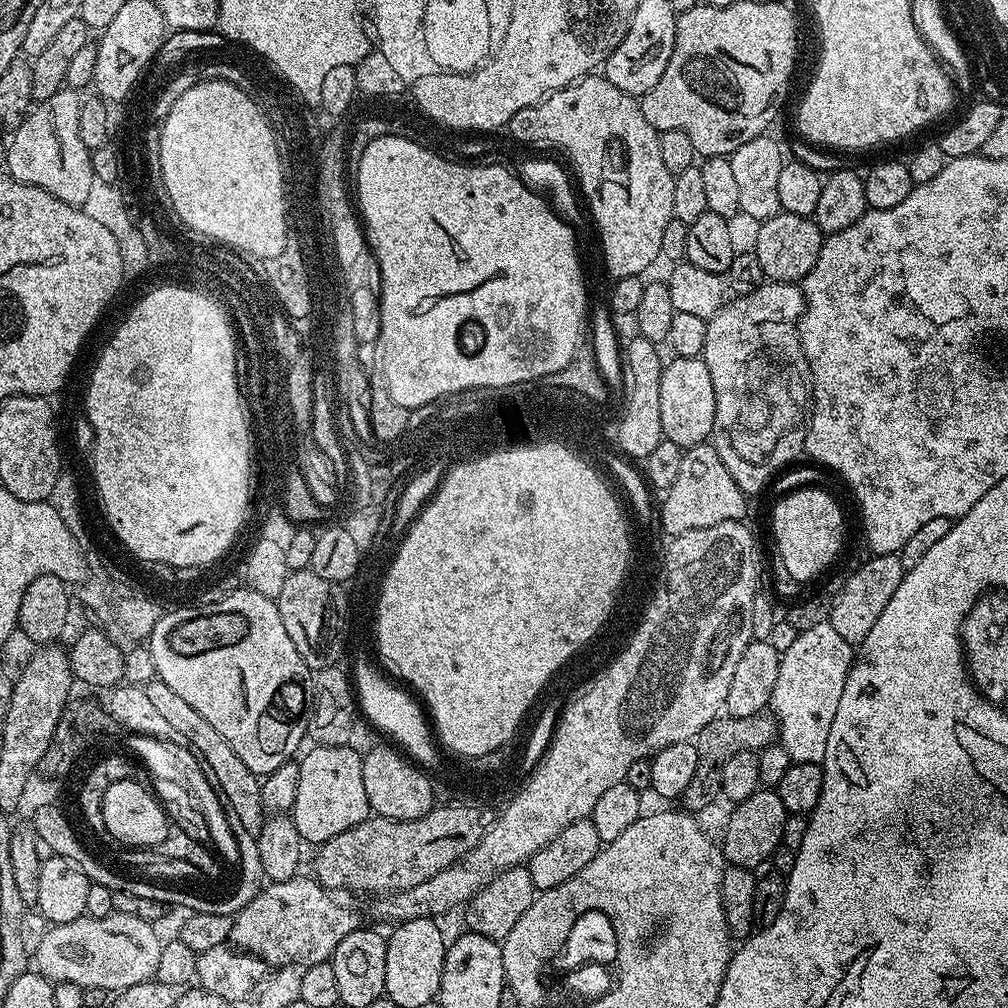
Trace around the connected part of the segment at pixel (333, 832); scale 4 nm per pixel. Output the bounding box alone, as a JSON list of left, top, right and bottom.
[290,744,370,846]

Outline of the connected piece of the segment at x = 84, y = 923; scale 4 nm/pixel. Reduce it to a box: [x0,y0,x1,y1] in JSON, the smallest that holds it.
[34,912,163,992]

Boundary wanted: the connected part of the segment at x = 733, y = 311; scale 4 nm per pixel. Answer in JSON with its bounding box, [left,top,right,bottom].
[703,282,812,494]

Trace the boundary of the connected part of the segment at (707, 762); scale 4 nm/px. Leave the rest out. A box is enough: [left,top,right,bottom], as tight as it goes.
[682,714,778,814]

